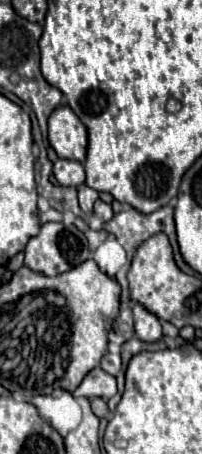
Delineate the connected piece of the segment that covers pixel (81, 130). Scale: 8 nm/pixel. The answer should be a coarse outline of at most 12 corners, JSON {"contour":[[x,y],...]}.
{"contour":[[67,107],[49,117],[57,157],[83,163],[87,129]]}

